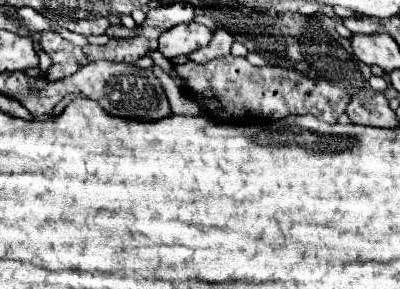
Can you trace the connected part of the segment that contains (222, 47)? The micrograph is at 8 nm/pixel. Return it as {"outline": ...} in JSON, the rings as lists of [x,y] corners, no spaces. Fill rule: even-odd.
{"outline":[[[218,29],[210,41],[210,45],[194,51],[188,55],[190,61],[196,61],[196,63],[204,63],[204,61],[210,61],[214,57],[224,57],[230,53],[230,47],[232,47],[232,35],[224,29]]]}

